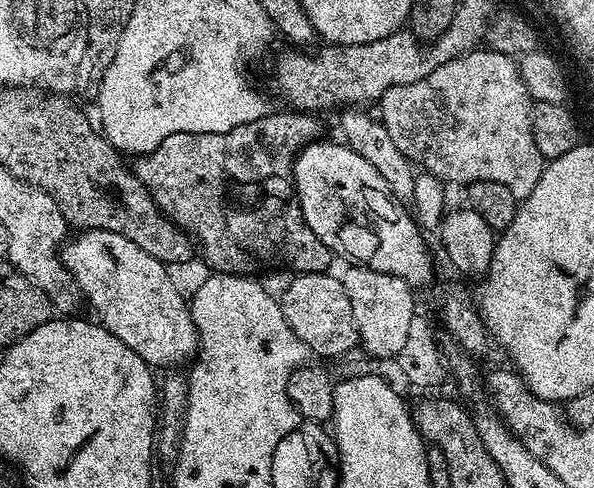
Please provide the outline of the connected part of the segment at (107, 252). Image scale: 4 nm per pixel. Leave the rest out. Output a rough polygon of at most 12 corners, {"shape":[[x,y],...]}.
{"shape":[[78,233],[62,266],[97,322],[151,368],[200,348],[167,264]]}

